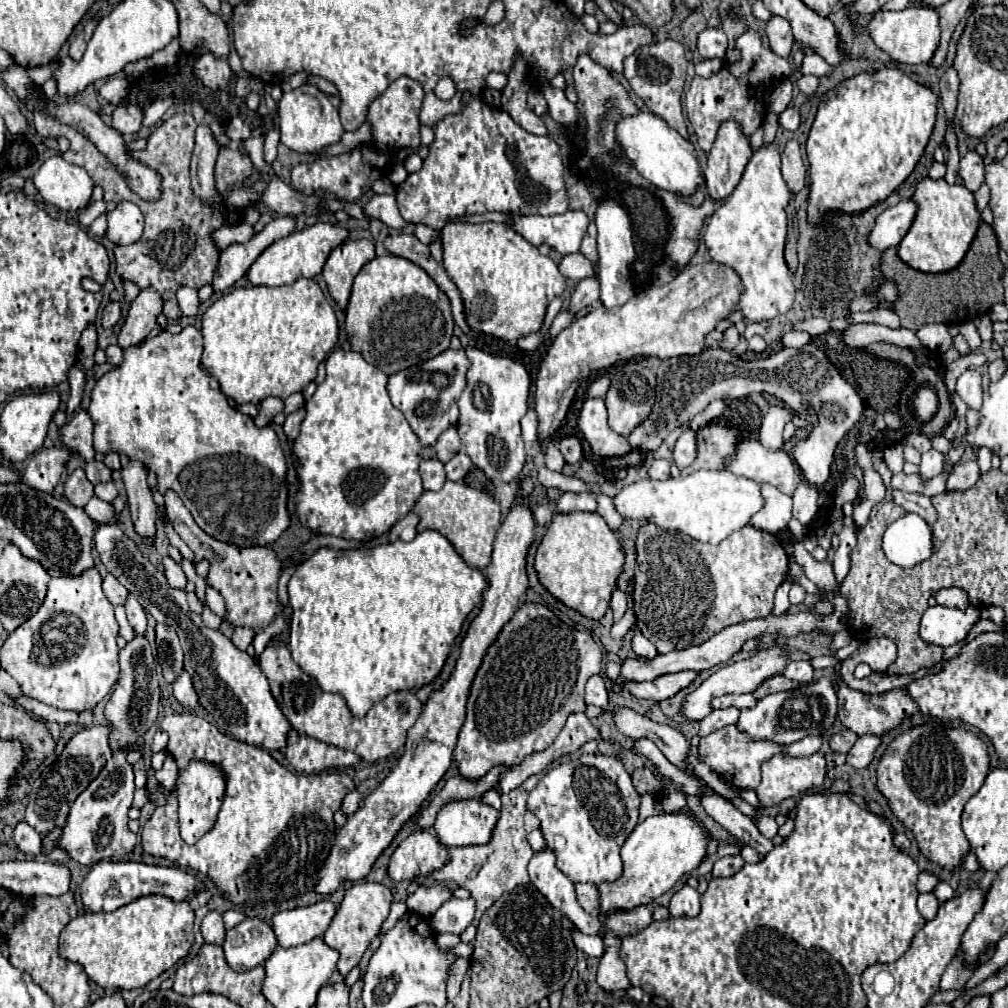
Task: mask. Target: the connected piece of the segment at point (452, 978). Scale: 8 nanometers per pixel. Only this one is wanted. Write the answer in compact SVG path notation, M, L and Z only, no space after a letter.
M457 958L451 964L451 974L449 974L449 980L447 980L447 998L449 1000L453 1000L457 996L461 980L463 980L463 974L468 972L469 966L470 960L465 960L465 958Z

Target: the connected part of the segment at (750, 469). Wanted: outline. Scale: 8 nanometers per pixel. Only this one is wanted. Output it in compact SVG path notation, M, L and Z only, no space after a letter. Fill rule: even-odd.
M741 440L729 470L755 482L769 482L787 496L793 494L799 470L785 450L763 450L759 440Z

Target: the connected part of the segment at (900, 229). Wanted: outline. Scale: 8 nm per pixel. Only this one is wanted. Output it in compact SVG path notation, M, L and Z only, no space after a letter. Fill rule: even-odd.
M913 198L901 200L897 206L885 210L875 220L875 228L869 234L869 244L877 250L899 246L903 234L907 234L913 220L915 220L915 200Z

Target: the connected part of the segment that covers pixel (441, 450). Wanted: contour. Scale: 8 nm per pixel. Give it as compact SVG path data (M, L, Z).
M455 426L447 428L447 430L437 438L437 444L435 444L437 458L439 458L441 462L451 460L451 458L459 452L459 446L461 446L461 440L459 440L459 434L457 434Z

